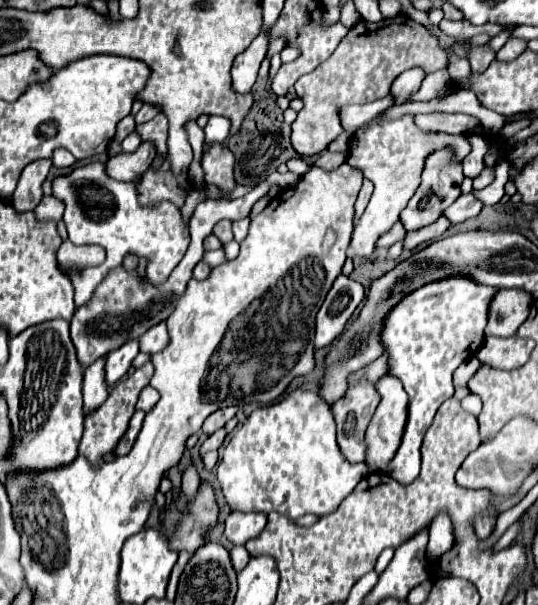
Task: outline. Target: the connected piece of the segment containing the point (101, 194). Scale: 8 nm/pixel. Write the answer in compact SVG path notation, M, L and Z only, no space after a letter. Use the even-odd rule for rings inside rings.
M90 163L86 167L74 169L66 177L58 177L52 183L54 195L64 201L64 221L68 227L68 239L74 245L100 245L106 251L104 263L85 269L70 269L59 266L70 277L74 285L74 301L76 305L84 305L90 301L94 289L102 283L110 269L122 265L126 253L136 253L138 257L148 259L148 279L150 283L166 281L178 261L184 257L190 233L186 221L182 219L180 209L170 205L168 201L156 207L140 207L136 195L136 183L120 183L106 175L104 163Z

